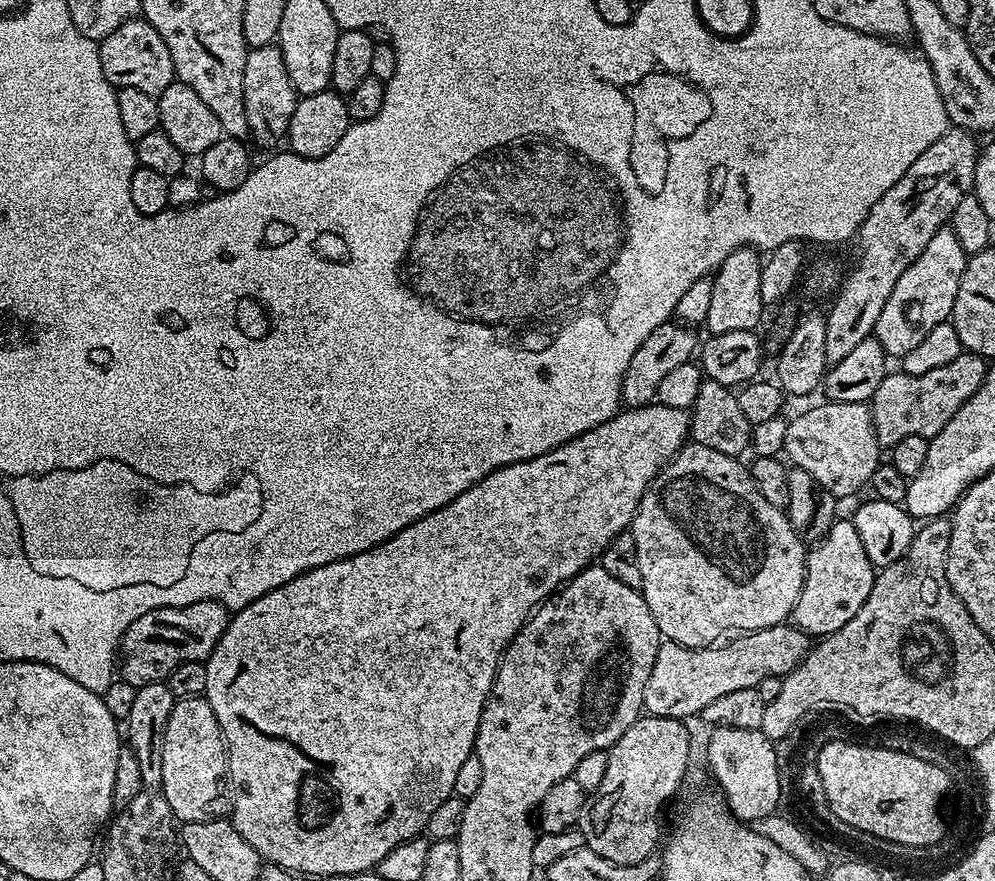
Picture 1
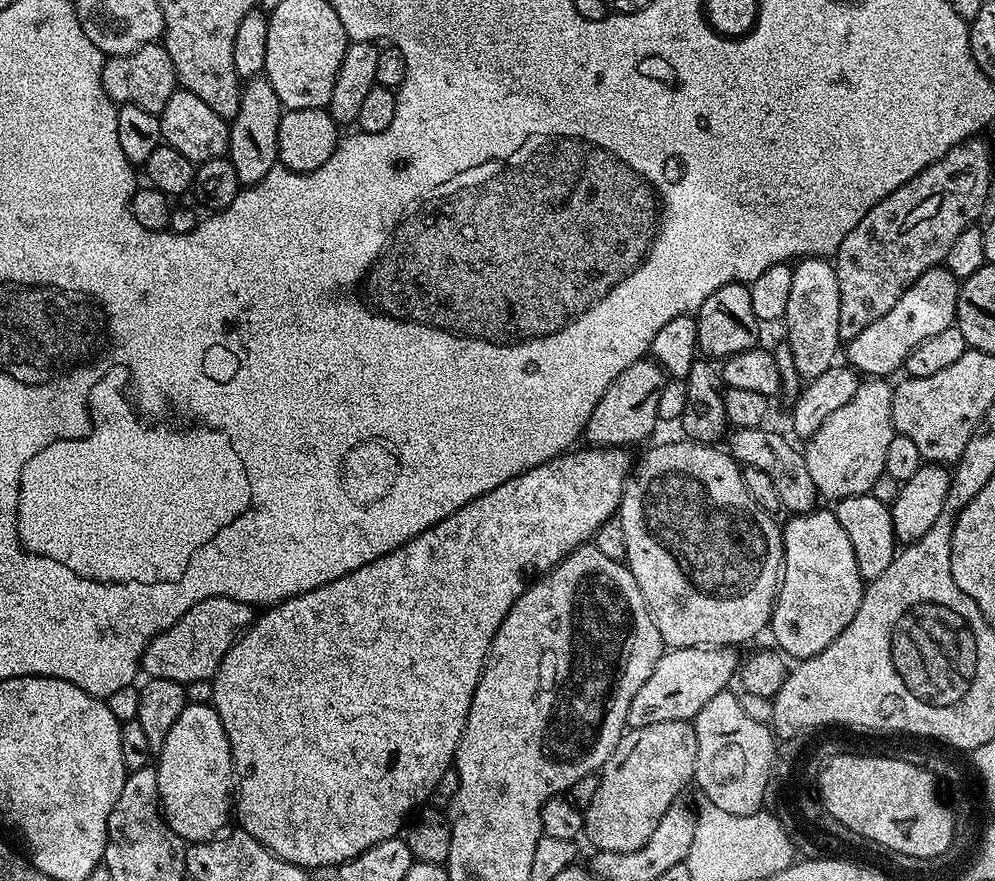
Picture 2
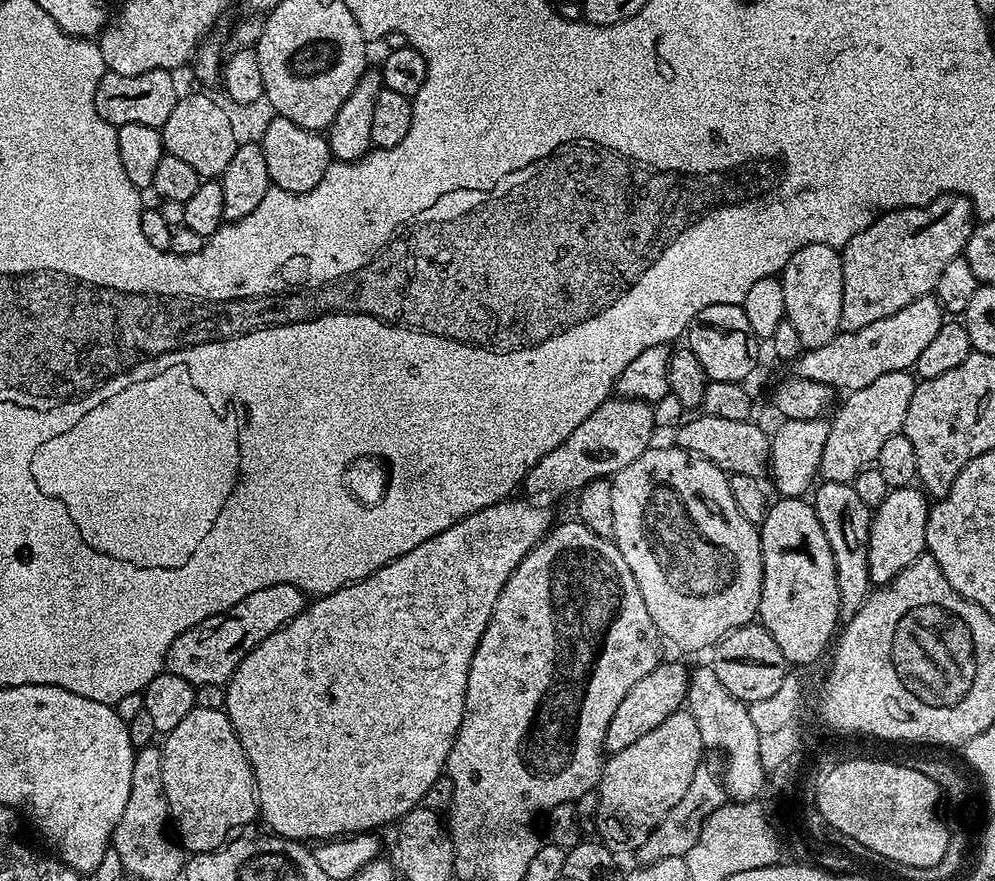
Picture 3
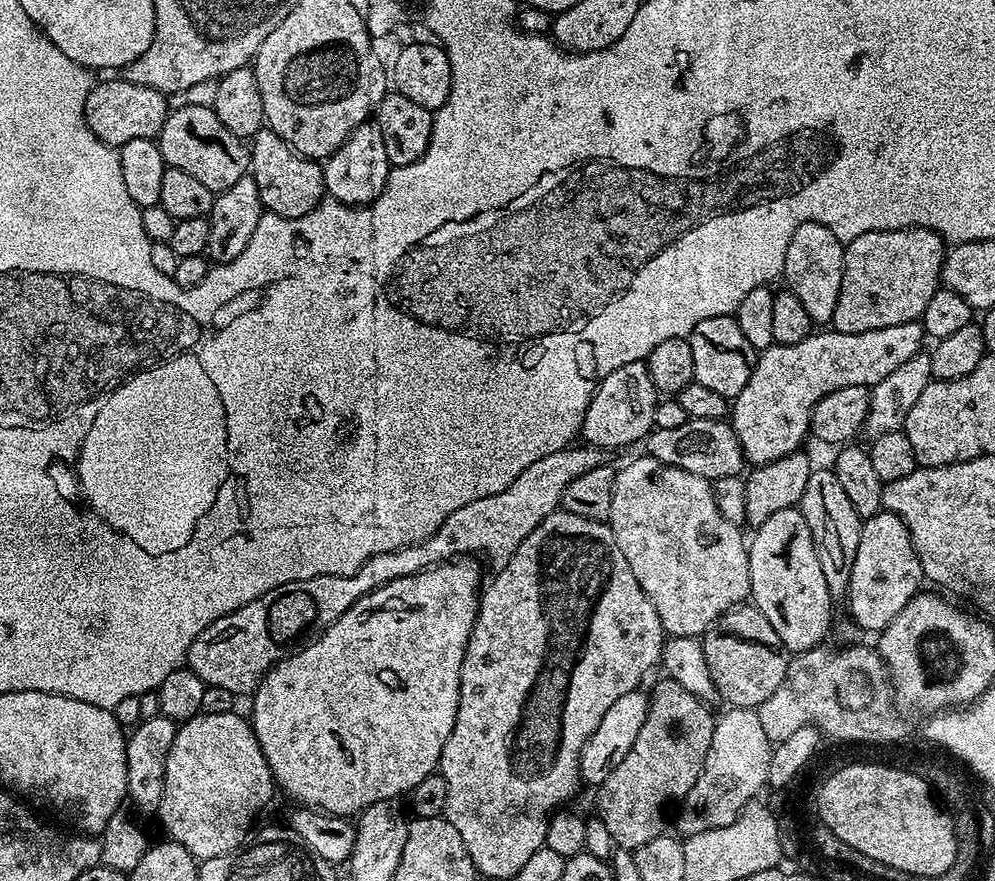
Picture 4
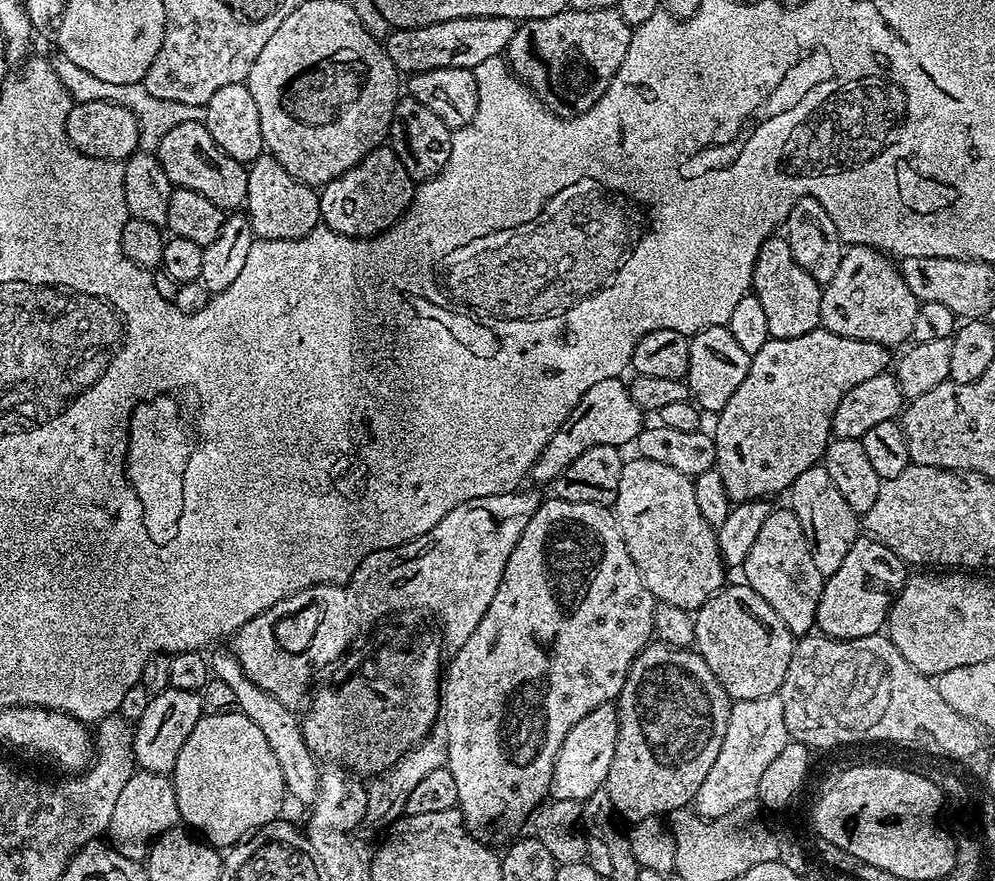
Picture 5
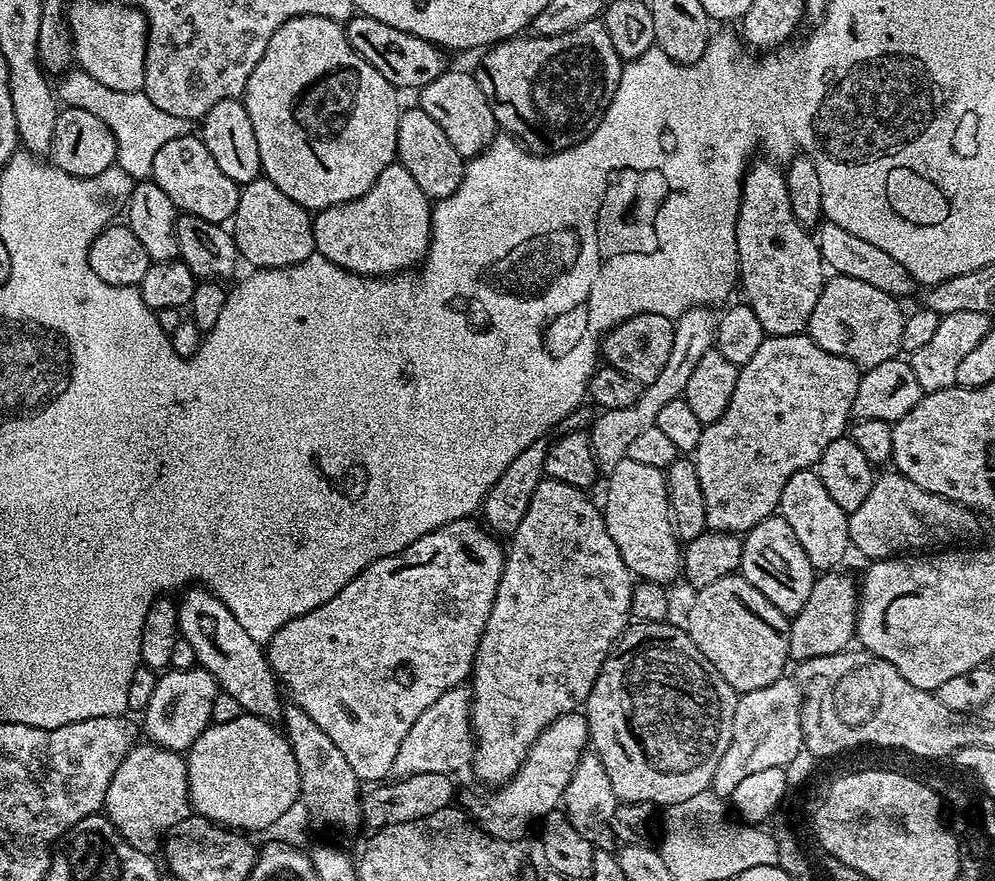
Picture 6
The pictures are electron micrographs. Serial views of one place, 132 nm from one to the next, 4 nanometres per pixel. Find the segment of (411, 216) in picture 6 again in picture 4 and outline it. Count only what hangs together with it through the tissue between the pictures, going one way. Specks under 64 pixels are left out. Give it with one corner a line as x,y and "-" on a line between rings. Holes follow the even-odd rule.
365,122
334,150
334,154
323,161
324,190
331,199
340,204
359,206
370,204
382,194
388,181
390,165
386,158
386,146
382,142
382,130
374,122

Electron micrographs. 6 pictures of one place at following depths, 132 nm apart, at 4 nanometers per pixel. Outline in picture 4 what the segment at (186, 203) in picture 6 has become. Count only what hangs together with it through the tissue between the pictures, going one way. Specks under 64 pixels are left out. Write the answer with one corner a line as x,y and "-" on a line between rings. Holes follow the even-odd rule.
182,105
169,111
166,122
158,137
160,153
165,165
178,170
186,170
193,178
198,178
213,194
230,190
238,178
249,175
250,152
242,145
241,137
230,134
218,119
212,107
206,105

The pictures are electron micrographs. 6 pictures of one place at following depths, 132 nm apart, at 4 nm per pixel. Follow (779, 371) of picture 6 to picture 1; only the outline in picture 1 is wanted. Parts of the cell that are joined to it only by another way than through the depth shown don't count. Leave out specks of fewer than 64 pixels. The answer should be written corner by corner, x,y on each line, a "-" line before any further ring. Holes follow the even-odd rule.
945,226
926,242
926,250
906,266
902,278
894,285
894,291
886,301
882,314
876,323
876,341
889,358
899,358
910,354
914,346
922,343
922,338
934,330
934,326
949,323
954,310
954,298
958,298
958,282
968,265
968,253
962,250
958,234
950,226

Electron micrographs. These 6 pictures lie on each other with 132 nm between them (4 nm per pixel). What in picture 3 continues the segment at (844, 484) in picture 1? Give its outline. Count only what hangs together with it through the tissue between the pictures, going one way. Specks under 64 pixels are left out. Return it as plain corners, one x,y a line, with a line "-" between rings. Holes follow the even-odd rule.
911,371
891,372
882,374
882,378
874,378
874,382
862,386
862,390
847,393
843,397
844,405
835,409
836,417
830,420
830,434
822,450
820,476
830,482
851,484
859,472
873,467
886,438
901,435
906,409
910,407
910,398
914,398
917,383
917,377

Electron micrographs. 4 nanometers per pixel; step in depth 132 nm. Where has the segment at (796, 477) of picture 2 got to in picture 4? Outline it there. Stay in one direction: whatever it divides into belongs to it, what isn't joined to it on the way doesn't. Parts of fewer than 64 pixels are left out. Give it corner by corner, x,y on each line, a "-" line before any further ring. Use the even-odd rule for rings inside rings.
690,418
682,426
674,426
674,430
653,427
646,437
647,444
647,455
654,457
658,462
678,466
678,470
698,474
710,482
718,478
741,475
746,468
742,446
734,434
731,423
724,420

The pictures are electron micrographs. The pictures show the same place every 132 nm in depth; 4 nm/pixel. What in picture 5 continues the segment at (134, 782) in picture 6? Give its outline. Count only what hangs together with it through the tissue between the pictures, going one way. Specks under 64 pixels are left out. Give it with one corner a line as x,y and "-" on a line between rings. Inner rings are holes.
137,770
130,778
130,782
126,782
126,786
118,793
118,802
114,802
114,814
110,817
106,840
111,848
118,850
118,854
122,854
122,858
144,862
148,859
152,843
163,832
169,832
180,823
171,779
168,776
158,776
153,772

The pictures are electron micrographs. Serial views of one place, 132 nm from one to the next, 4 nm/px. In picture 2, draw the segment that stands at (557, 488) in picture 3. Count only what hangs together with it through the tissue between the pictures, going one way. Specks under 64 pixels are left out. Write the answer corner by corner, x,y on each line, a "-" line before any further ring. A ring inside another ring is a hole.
645,358
636,360
598,398
598,406
594,406
594,414
584,427
583,439
593,448
628,448
632,444
640,444
660,420
658,414
658,398
666,383
666,373
655,360

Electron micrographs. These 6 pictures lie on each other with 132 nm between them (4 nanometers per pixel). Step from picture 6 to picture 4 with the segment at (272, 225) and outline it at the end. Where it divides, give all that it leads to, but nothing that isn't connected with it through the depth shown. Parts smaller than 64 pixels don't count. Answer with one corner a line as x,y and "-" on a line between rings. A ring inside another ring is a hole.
267,126
259,128
250,138
250,175
258,186
258,198
265,209
282,218
302,218
302,214
310,214
326,196
323,167
297,154

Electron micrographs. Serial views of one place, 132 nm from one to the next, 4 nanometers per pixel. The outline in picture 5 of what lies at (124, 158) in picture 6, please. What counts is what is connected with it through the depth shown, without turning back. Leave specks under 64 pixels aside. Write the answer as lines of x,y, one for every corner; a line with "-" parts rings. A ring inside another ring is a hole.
56,52
52,56
49,57
49,64
75,103
82,101
113,101
118,105
126,106
133,112
139,123
139,149
141,151
154,152
159,142
161,142
163,135
169,130
174,130
174,127
178,126
179,123
188,121
204,122
206,118
206,110
202,104
189,106
184,102
155,98
154,95
146,90
143,81
138,83
103,82
100,78
95,77
94,74
87,73
86,70
82,69
82,66
75,65
65,55

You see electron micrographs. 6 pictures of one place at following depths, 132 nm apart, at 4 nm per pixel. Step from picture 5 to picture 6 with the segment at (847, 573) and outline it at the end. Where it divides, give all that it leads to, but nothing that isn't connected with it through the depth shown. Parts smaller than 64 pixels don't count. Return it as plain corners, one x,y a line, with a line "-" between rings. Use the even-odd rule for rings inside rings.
829,570
812,581
810,598
797,616
791,617
789,657
793,661
822,658
826,654
838,654
853,643
856,634
856,613
860,606
858,584
843,576
843,571

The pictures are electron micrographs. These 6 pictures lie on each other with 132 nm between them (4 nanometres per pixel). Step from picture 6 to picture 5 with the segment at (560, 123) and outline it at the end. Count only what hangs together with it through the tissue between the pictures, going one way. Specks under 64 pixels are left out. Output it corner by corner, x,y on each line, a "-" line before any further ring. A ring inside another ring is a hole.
569,7
563,12
550,18
523,21
517,27
514,38
508,44
506,59
513,72
536,93
537,96
547,97
547,92
553,92
560,99
560,104
572,114
590,110
608,92
608,83
622,66
626,54
630,50
632,28
622,14
615,8
606,10
578,10

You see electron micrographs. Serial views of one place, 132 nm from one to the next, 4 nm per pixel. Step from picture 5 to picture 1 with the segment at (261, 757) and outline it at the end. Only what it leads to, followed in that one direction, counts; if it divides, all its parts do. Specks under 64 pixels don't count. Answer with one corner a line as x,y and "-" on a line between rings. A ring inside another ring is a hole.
195,696
194,698
186,698
185,700
177,699
176,704
170,710
170,722
166,722
166,734
162,742
162,782
160,783
159,791
166,798
173,817
175,817
181,825
193,824
194,822
202,822
203,820
209,819
211,812
208,811
211,810
212,803
220,796
220,783
225,783
227,770
228,753
224,747
224,735
220,733
218,718
214,718
214,710
210,706
210,702
205,700
203,696

